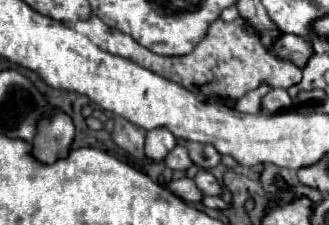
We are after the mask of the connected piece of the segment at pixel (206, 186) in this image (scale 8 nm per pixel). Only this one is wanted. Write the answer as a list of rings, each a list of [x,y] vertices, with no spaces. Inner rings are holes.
[[[199,170],[199,174],[195,176],[195,182],[197,182],[201,192],[205,192],[209,196],[221,196],[221,186],[219,186],[219,182],[215,180],[215,176],[211,172]]]

